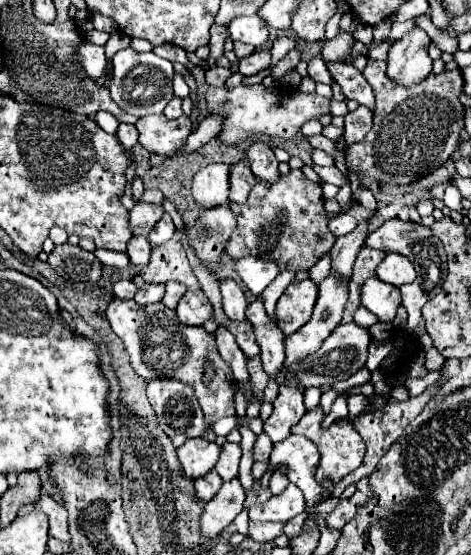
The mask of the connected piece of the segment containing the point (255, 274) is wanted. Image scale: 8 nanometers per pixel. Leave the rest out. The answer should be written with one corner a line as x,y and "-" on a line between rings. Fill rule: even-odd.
251,256
237,260
235,270
241,276
241,280
247,284
251,294
255,294
255,296
259,296
279,276
277,262
251,258

